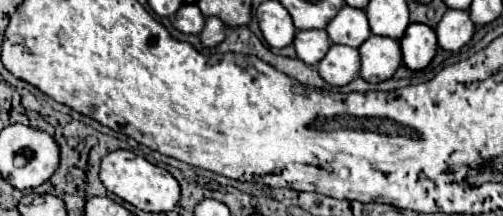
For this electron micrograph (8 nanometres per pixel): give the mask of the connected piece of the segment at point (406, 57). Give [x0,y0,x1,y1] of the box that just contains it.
[400,23,436,71]

